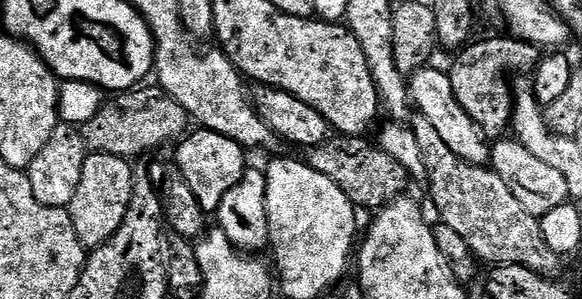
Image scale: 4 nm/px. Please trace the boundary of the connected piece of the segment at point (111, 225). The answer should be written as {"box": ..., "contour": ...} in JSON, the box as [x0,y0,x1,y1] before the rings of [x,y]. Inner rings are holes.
{"box":[68,152,134,249],"contour":[[[92,152],[82,166],[82,182],[74,190],[74,198],[68,203],[68,213],[74,222],[74,230],[85,249],[100,248],[122,226],[126,210],[130,206],[134,183],[133,165],[114,154]]]}

